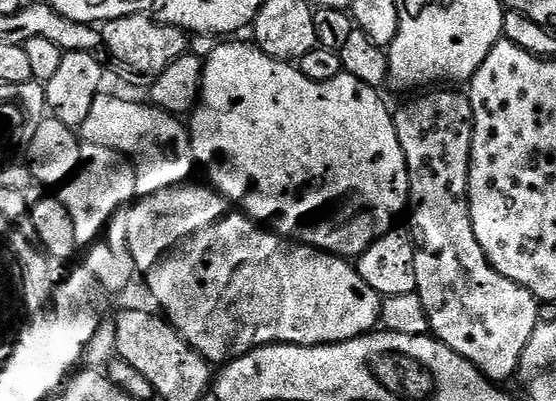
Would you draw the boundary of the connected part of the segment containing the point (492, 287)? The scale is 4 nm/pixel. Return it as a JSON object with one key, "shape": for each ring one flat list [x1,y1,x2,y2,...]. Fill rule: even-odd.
{"shape":[[430,89,415,94,418,95,415,99,408,100,399,111,393,112,396,133,404,149,410,178,408,226,414,236,416,292,427,314,429,334,476,365,478,372,491,383,502,385,505,379,513,375,515,378,519,374,524,349,528,341,532,341,532,333,540,322,540,300,528,293,528,289,516,285,516,281,508,281,508,277,500,274,488,261,484,249,480,249,480,241,476,241,468,201,474,118,469,94,462,92,461,95,458,91,461,90]]}

